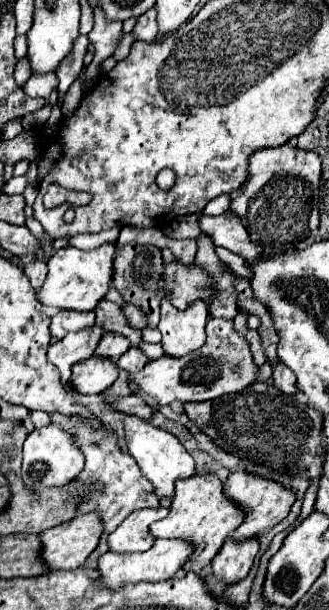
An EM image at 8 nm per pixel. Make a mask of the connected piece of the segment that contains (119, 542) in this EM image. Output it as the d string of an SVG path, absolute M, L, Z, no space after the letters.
M142 509L130 513L114 533L108 535L108 551L112 553L136 553L146 551L154 543L148 527L168 515L168 509Z

